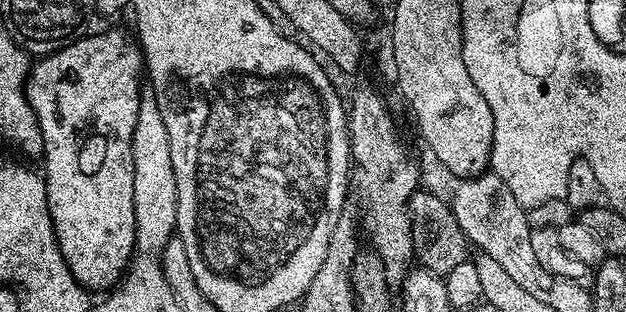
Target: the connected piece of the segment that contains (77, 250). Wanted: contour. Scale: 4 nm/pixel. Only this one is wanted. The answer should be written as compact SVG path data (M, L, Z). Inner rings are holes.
M101 31L98 35L86 34L84 37L78 37L62 46L60 51L52 52L44 57L38 58L36 62L32 64L28 80L25 85L25 95L29 99L31 109L37 114L37 124L41 130L41 136L43 137L43 143L45 149L43 152L43 160L45 159L45 171L43 170L43 178L45 180L45 192L47 193L47 209L51 213L51 221L53 222L53 228L55 229L55 237L57 238L57 244L59 249L63 253L63 257L67 261L67 265L71 269L71 273L75 277L75 281L80 287L85 288L90 293L108 293L118 286L124 280L125 273L129 269L129 264L135 254L135 248L137 245L137 222L135 221L135 161L133 160L133 138L137 133L137 118L141 113L143 95L141 95L141 79L143 83L143 72L146 70L145 56L141 52L141 44L137 42L136 38L132 34L129 35L125 31Z

